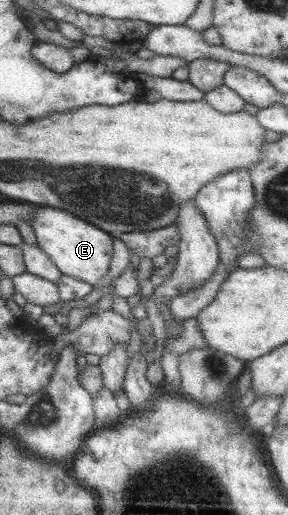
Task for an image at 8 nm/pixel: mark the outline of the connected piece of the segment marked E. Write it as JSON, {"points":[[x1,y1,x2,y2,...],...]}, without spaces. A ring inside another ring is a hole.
{"points":[[41,206,35,213,34,227,38,244,69,276,97,286,112,272,113,257,116,256,114,233,85,220,61,207]]}

